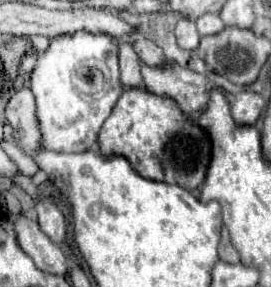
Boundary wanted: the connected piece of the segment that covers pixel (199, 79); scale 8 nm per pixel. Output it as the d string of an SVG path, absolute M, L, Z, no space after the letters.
M141 61L141 75L147 91L177 101L179 109L187 115L201 111L207 103L207 91L215 87L205 75L183 69L175 61L155 67Z

